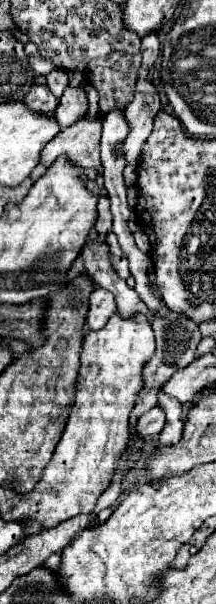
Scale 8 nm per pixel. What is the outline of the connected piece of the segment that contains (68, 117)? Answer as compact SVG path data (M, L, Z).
M66 87L54 115L60 129L66 129L72 123L76 123L80 117L84 117L86 111L88 111L86 91L82 87Z

